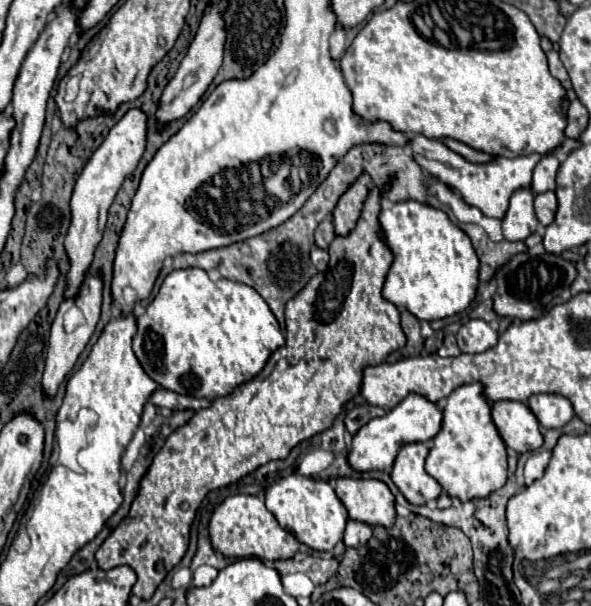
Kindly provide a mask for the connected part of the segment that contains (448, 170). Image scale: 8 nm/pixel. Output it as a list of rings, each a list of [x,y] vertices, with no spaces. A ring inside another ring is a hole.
[[[413,135],[411,137],[411,147],[413,147],[413,157],[421,165],[423,171],[427,171],[433,179],[445,183],[447,187],[455,189],[467,205],[477,207],[485,217],[493,219],[503,219],[507,209],[509,209],[509,199],[517,189],[529,189],[531,187],[531,175],[541,159],[539,153],[531,155],[521,155],[521,157],[495,157],[489,163],[471,163],[463,159],[459,153],[451,151],[445,143],[439,139],[429,139],[425,135]]]

